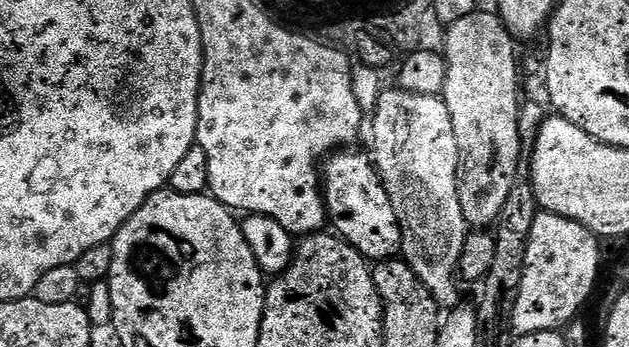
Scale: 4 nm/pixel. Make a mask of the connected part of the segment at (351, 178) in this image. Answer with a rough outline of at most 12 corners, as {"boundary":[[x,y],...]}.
{"boundary":[[351,149],[321,167],[330,226],[364,259],[403,249],[379,172]]}

